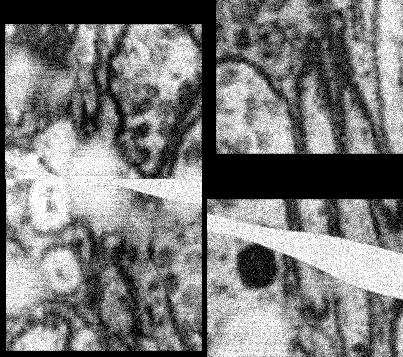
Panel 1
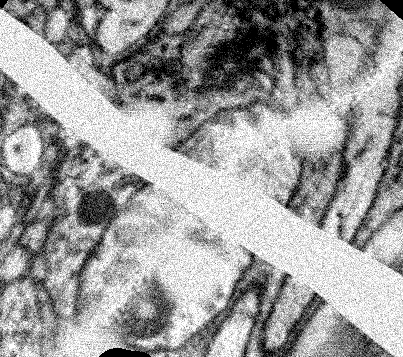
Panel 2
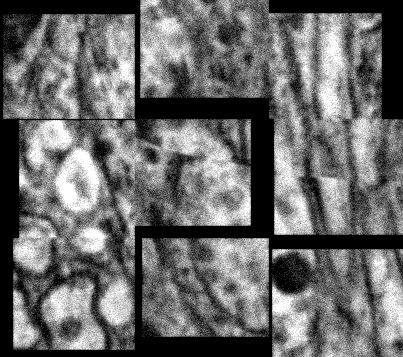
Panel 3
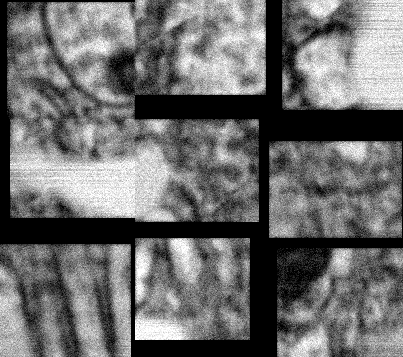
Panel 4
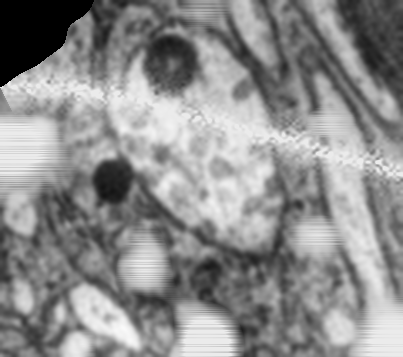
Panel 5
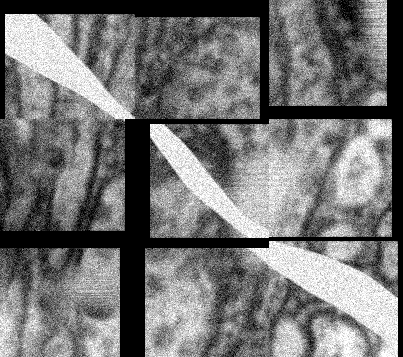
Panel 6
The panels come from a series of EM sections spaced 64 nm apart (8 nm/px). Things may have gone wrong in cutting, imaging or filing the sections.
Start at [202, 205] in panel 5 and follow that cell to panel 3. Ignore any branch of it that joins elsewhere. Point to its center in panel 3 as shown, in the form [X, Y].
[256, 245]

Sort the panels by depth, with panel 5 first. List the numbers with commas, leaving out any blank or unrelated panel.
5, 2, 4, 1, 3, 6

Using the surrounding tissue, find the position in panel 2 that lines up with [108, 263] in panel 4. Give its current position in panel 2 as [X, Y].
[373, 234]

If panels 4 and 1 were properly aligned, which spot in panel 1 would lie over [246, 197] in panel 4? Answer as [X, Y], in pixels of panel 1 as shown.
[122, 251]

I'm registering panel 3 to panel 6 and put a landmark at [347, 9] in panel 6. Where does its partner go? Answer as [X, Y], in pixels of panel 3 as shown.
[24, 35]

